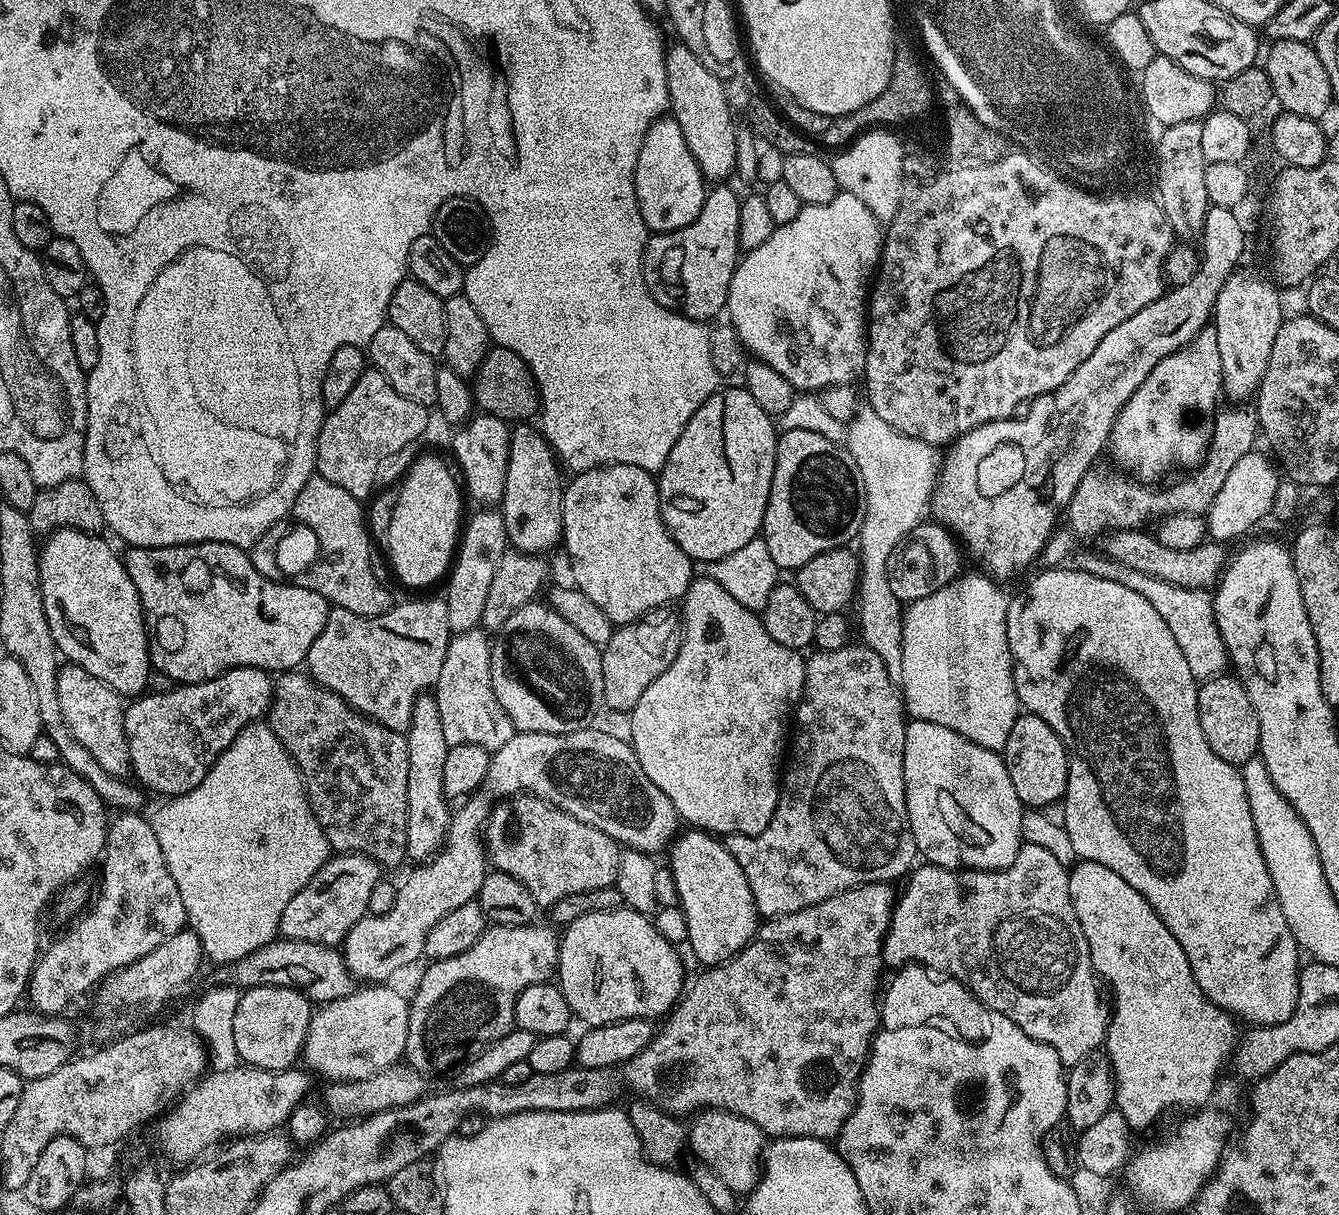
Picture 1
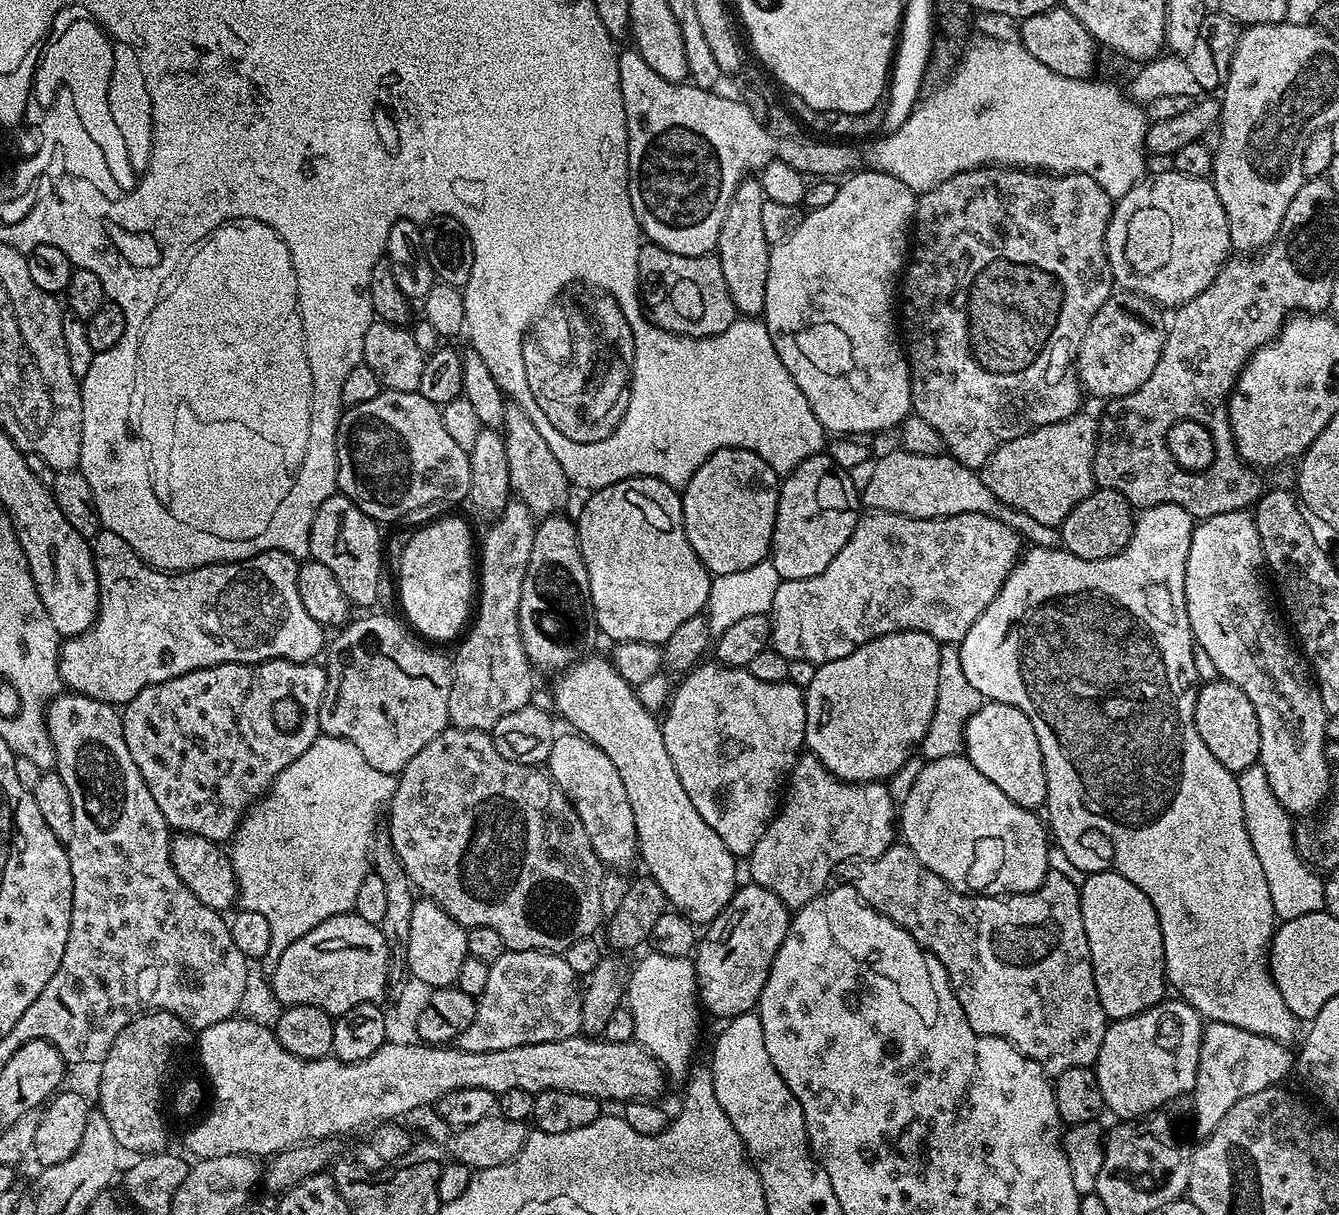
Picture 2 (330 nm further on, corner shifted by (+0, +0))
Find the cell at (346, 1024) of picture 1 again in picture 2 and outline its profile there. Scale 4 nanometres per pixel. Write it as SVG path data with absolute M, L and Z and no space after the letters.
M505 950L502 958L489 965L489 982L485 992L478 997L478 1007L474 1022L462 1030L458 1046L467 1052L493 1052L494 1050L514 1050L514 1046L530 1046L542 1042L565 1040L577 1035L582 1026L582 984L576 981L578 974L570 970L563 955L554 952Z

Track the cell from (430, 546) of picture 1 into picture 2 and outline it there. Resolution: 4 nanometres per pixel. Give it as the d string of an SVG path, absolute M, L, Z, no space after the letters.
M444 516L441 520L418 529L405 542L404 549L400 552L398 604L400 608L404 607L403 619L421 637L429 641L452 639L455 641L465 631L470 620L470 613L474 608L474 552L472 556L472 532L462 517Z

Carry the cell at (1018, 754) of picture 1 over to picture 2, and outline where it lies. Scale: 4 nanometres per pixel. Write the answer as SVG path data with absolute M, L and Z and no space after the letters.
M995 702L981 703L980 709L966 722L964 751L974 762L982 778L990 778L1010 802L1029 810L1040 810L1048 799L1046 770L1042 762L1042 746L1038 746L1038 734L1030 726L1030 718L1020 708Z

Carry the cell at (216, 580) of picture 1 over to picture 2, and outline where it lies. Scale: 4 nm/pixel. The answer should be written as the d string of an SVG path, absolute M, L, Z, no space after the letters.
M99 531L91 541L92 557L96 563L96 577L98 578L98 590L100 591L100 609L96 615L96 621L86 631L77 636L69 636L60 646L60 679L65 689L71 690L78 696L89 696L95 700L101 700L104 704L123 706L130 703L136 695L158 682L166 682L170 678L178 678L187 672L213 668L219 664L260 664L263 660L293 660L303 664L315 661L316 656L325 651L326 628L310 616L299 597L298 584L300 567L297 557L291 556L282 550L266 550L262 554L252 556L249 560L238 560L234 564L211 564L195 568L189 572L173 574L162 572L158 568L152 568L118 538L113 532Z

